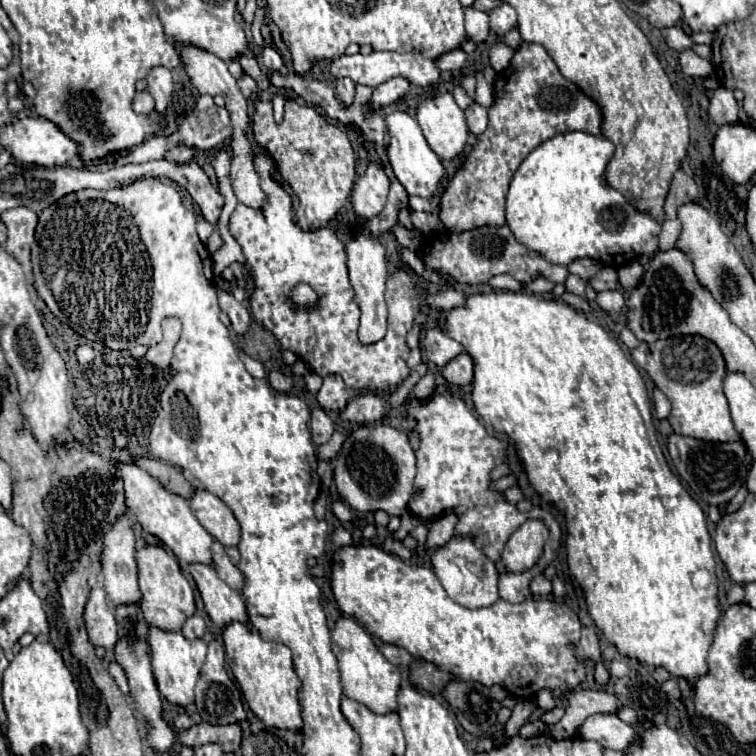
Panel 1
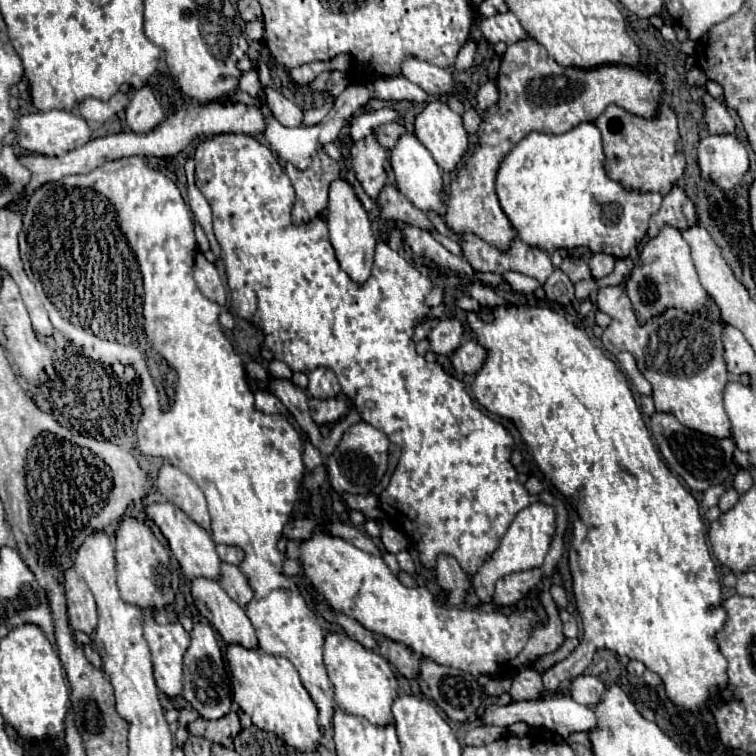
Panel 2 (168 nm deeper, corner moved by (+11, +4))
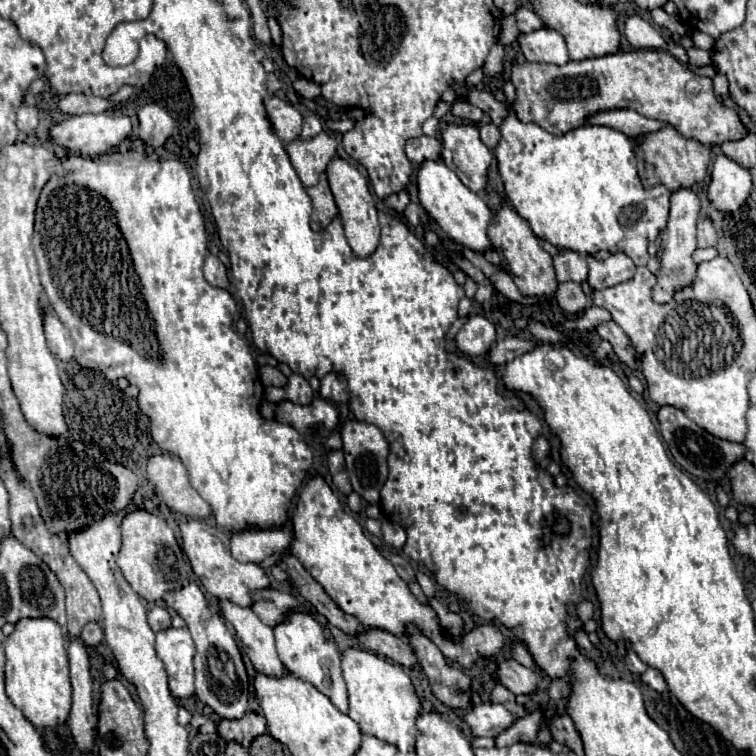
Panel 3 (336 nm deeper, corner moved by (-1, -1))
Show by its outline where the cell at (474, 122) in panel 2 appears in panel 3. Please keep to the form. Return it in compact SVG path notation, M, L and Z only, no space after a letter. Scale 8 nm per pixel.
M486 124L486 126L480 126L480 140L490 148L494 150L500 142L500 128L494 126L494 124Z

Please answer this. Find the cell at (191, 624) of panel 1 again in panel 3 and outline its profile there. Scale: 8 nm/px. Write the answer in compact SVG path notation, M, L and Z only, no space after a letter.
M154 606L148 612L148 624L154 632L160 632L164 628L170 628L170 612L164 606Z

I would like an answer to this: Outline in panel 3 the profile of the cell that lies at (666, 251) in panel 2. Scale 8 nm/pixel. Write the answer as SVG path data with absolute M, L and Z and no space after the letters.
M678 188L670 194L670 218L668 226L660 236L660 248L662 248L662 268L656 274L658 284L654 288L654 300L656 302L670 302L674 292L682 286L692 284L696 276L696 264L692 260L692 252L696 250L696 220L700 216L700 200L690 188Z

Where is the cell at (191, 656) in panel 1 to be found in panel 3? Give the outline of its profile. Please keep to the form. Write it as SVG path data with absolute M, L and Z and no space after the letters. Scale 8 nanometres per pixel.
M166 628L156 634L156 656L162 658L174 698L194 694L194 642L188 628Z

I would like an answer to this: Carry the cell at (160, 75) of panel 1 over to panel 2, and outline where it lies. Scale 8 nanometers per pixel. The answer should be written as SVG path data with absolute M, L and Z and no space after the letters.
M144 85L142 89L136 89L130 101L130 107L126 109L126 123L136 133L148 133L156 125L164 121L164 111L158 105L154 91Z

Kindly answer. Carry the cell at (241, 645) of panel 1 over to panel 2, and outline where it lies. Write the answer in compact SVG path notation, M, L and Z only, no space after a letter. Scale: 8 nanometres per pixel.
M236 643L228 645L226 659L232 673L234 701L252 719L252 723L258 729L276 733L298 751L314 751L324 733L316 723L318 709L300 683L296 667L286 657L266 655L260 649L246 649Z

